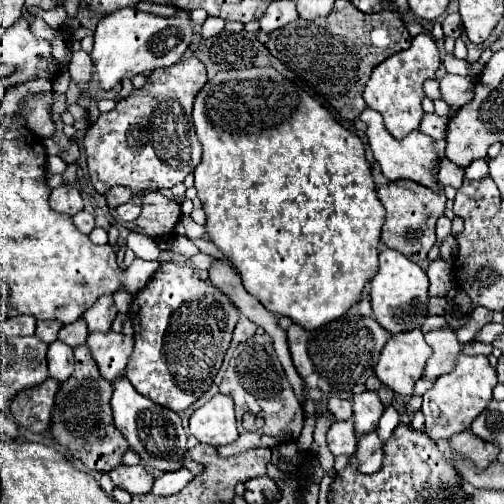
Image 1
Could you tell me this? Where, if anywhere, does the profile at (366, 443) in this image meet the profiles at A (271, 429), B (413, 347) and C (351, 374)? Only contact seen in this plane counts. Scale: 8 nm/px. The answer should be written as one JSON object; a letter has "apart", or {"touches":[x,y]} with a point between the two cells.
{"A":"apart","B":"apart","C":"apart"}

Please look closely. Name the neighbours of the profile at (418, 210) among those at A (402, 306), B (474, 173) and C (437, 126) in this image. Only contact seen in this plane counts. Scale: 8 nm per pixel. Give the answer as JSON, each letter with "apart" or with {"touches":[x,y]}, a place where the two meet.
{"A":{"touches":[404,255]},"B":"apart","C":"apart"}

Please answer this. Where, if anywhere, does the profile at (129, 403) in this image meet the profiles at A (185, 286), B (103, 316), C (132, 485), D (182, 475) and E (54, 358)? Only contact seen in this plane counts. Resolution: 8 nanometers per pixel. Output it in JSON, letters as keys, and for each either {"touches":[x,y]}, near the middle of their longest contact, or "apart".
{"A":{"touches":[148,397]},"B":"apart","C":{"touches":[146,466]},"D":{"touches":[174,470]},"E":"apart"}

